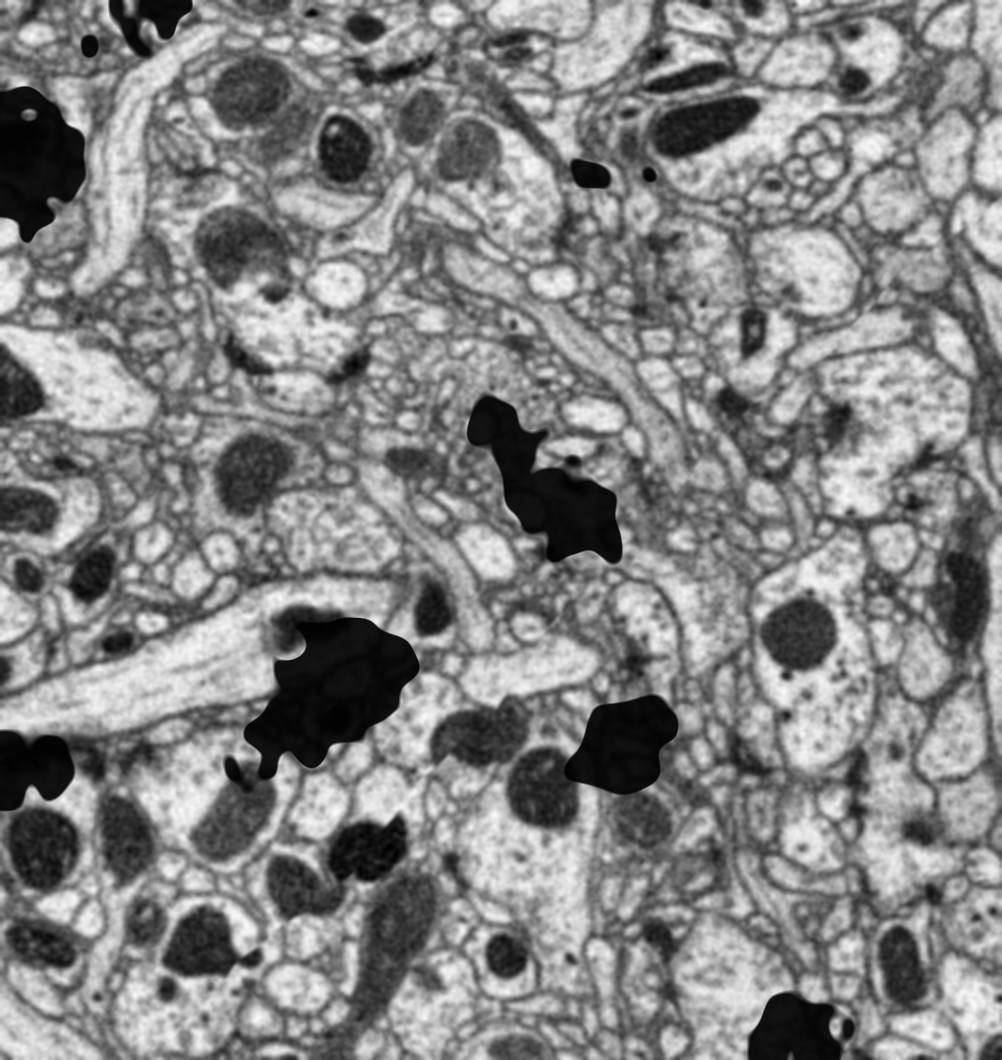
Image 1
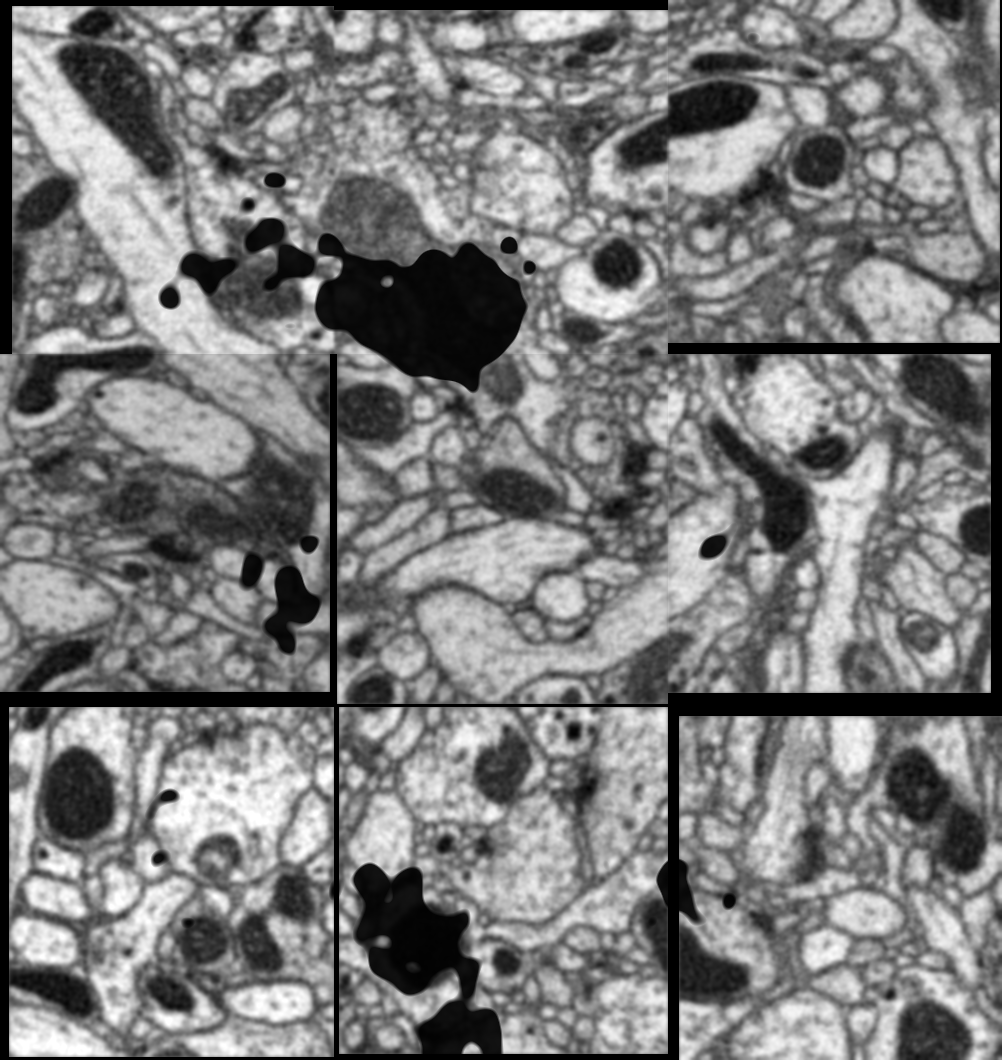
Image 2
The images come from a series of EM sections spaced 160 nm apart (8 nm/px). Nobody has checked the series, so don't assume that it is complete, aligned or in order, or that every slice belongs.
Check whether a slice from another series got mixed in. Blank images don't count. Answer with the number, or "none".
none

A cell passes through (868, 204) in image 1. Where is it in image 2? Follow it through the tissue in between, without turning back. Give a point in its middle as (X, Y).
(926, 175)

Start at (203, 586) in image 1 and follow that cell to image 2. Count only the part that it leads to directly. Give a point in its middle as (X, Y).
(239, 599)

